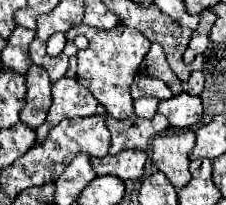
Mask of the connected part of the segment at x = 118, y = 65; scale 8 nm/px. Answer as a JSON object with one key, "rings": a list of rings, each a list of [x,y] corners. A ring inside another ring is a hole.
{"rings":[[[79,24],[73,28],[75,34],[83,34],[89,38],[89,48],[77,52],[79,60],[79,70],[77,70],[77,80],[85,88],[91,90],[91,94],[99,100],[99,104],[105,106],[107,114],[125,120],[133,114],[133,98],[129,94],[129,86],[135,78],[135,72],[139,70],[141,60],[145,58],[151,42],[135,28],[127,28],[123,24],[117,24],[111,30],[99,30],[87,24]]]}

